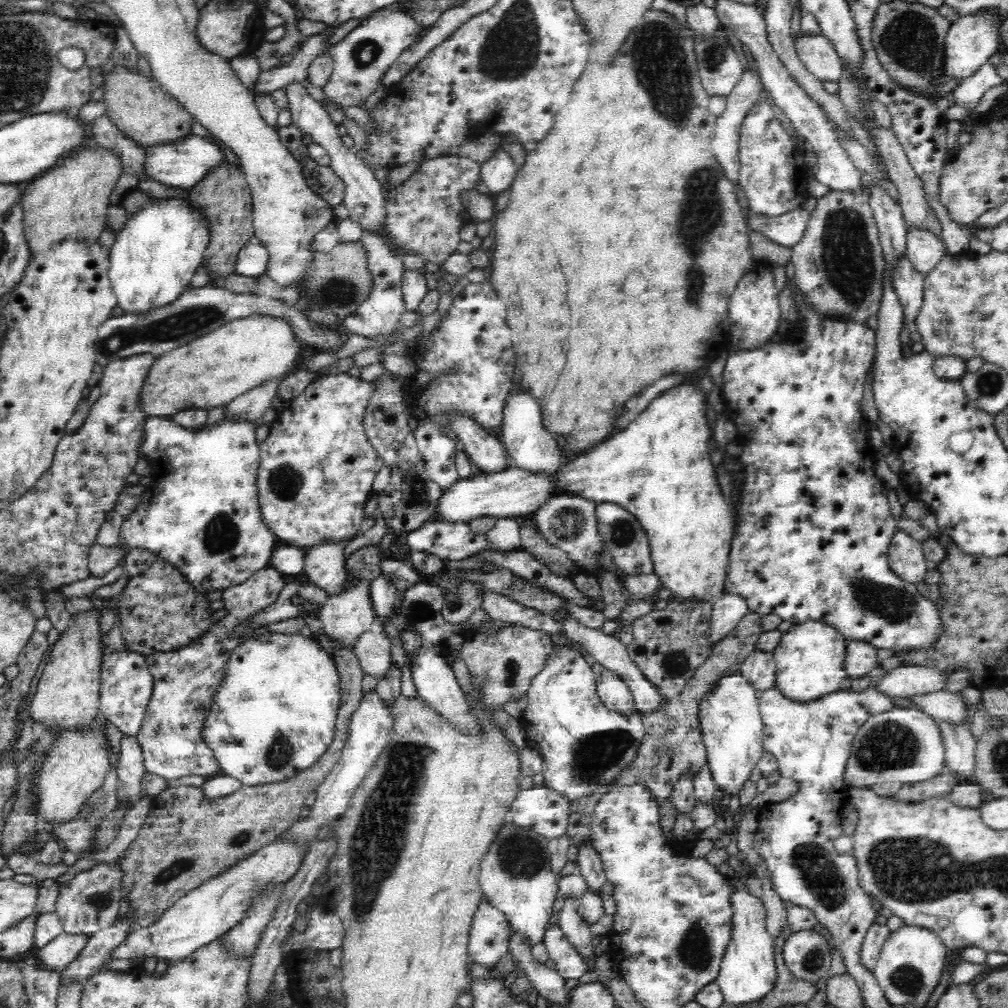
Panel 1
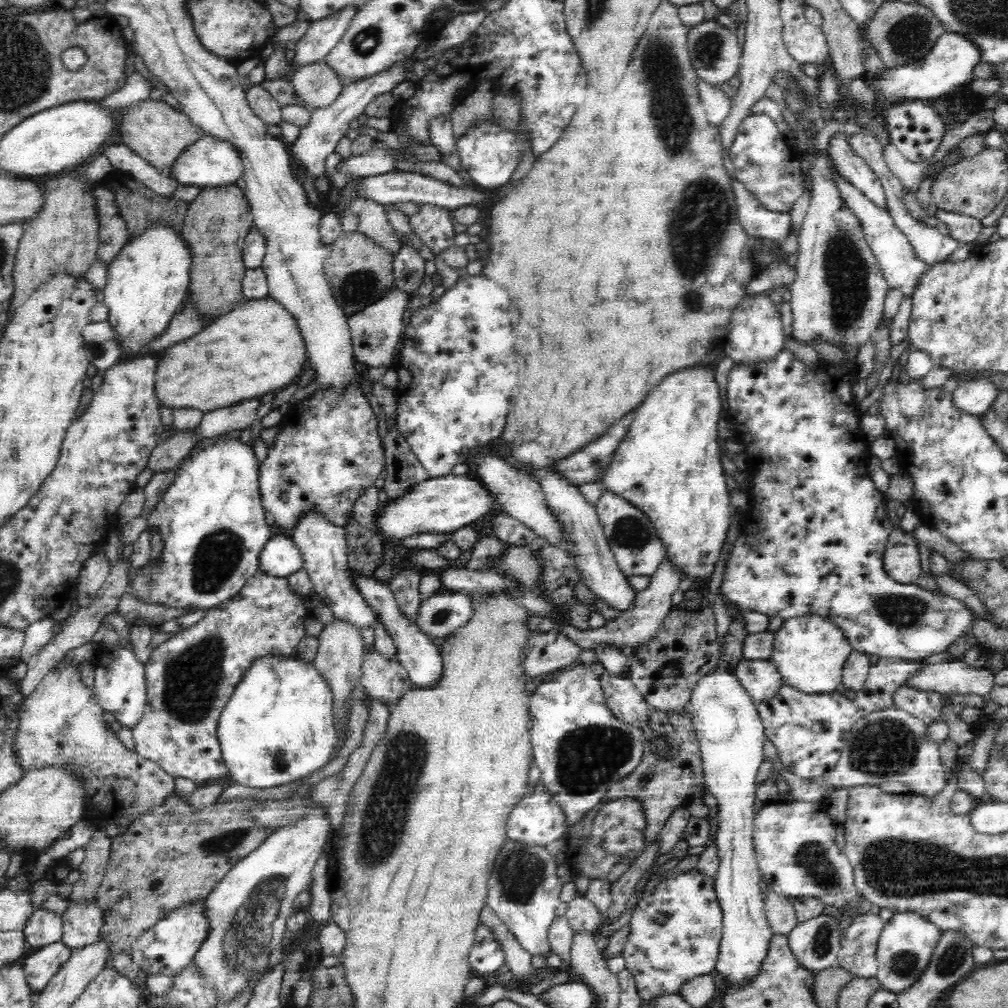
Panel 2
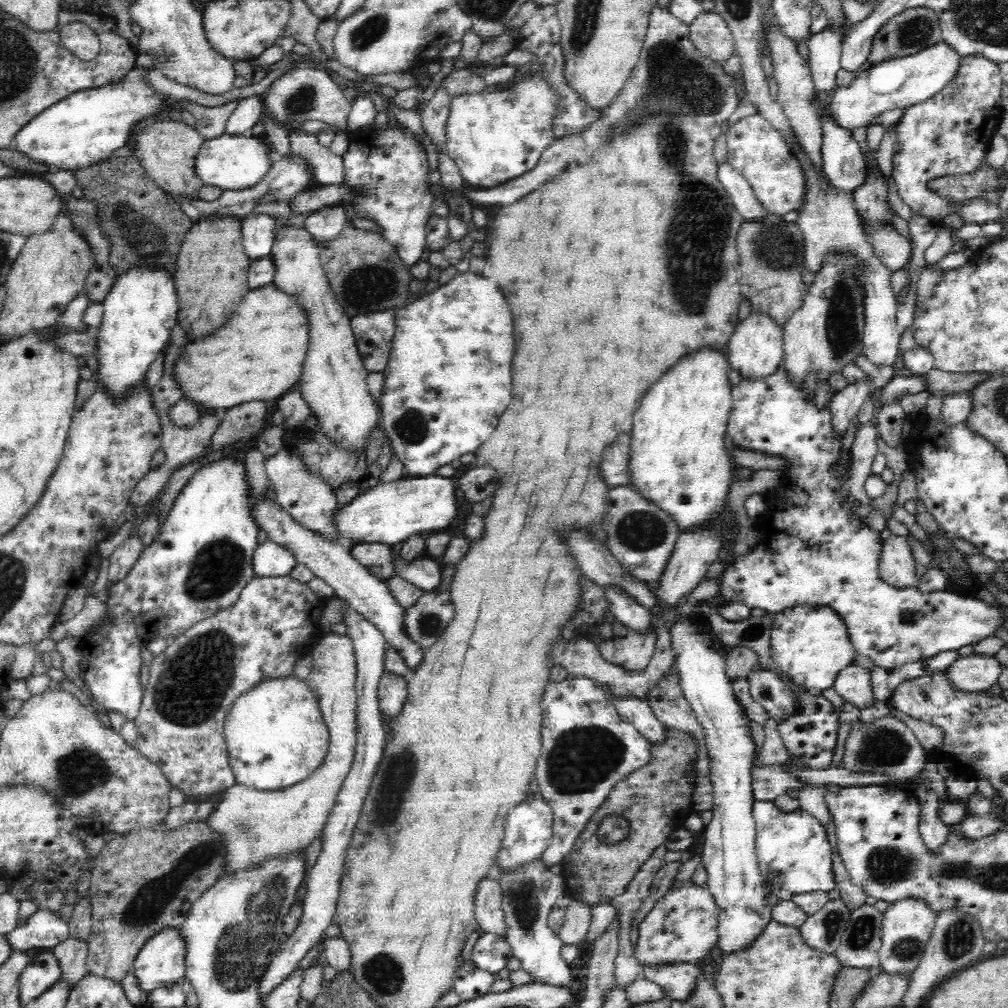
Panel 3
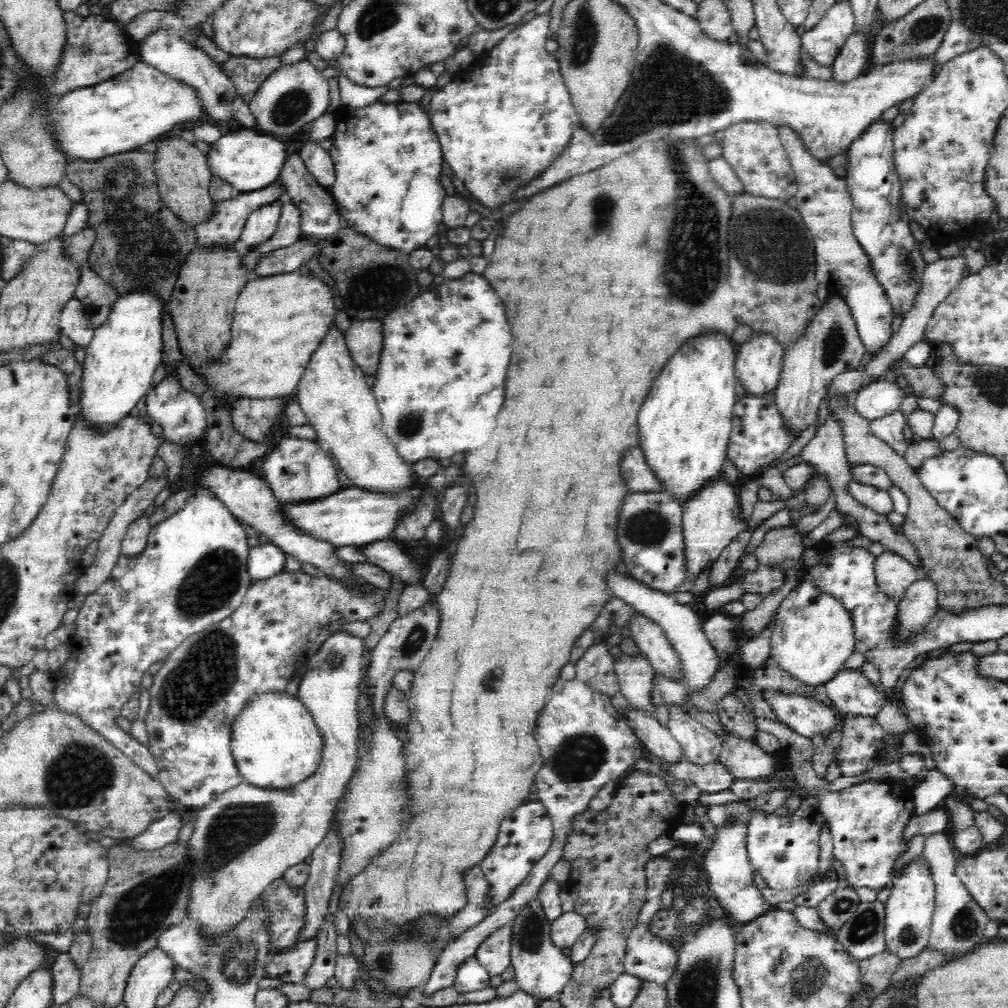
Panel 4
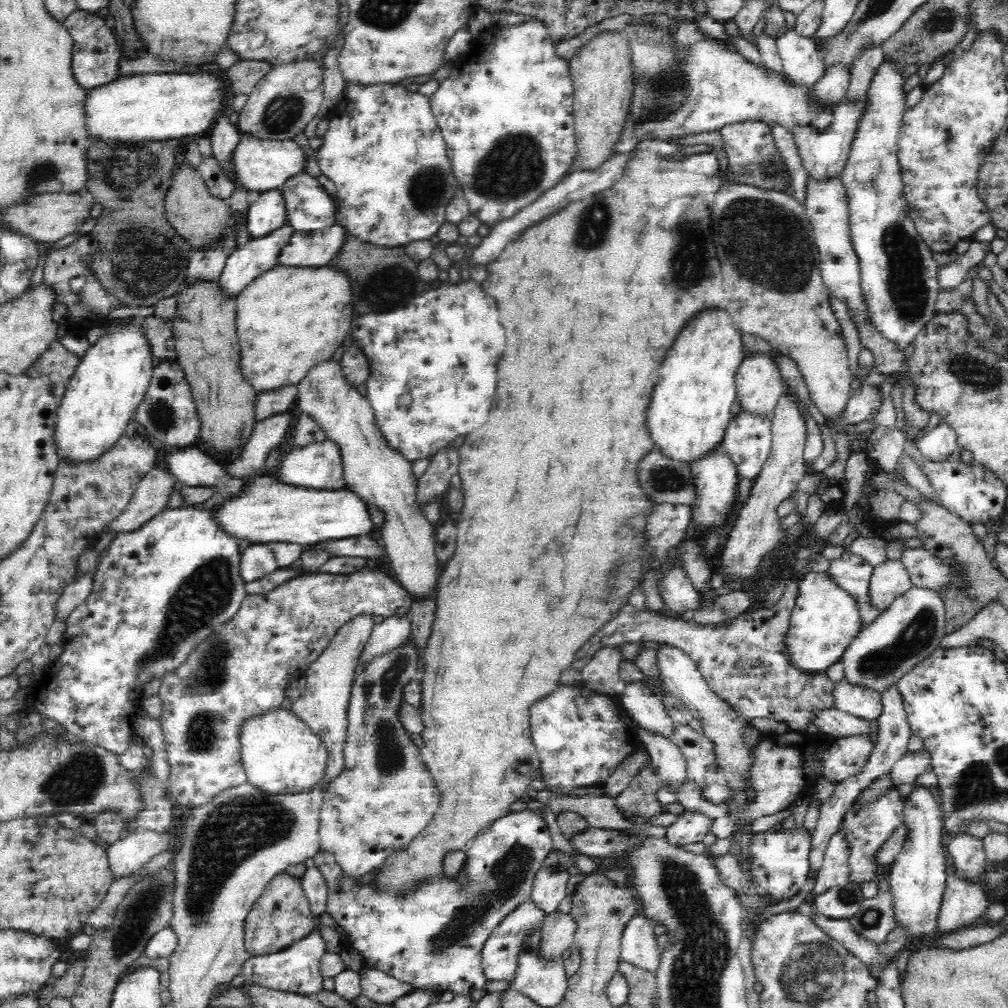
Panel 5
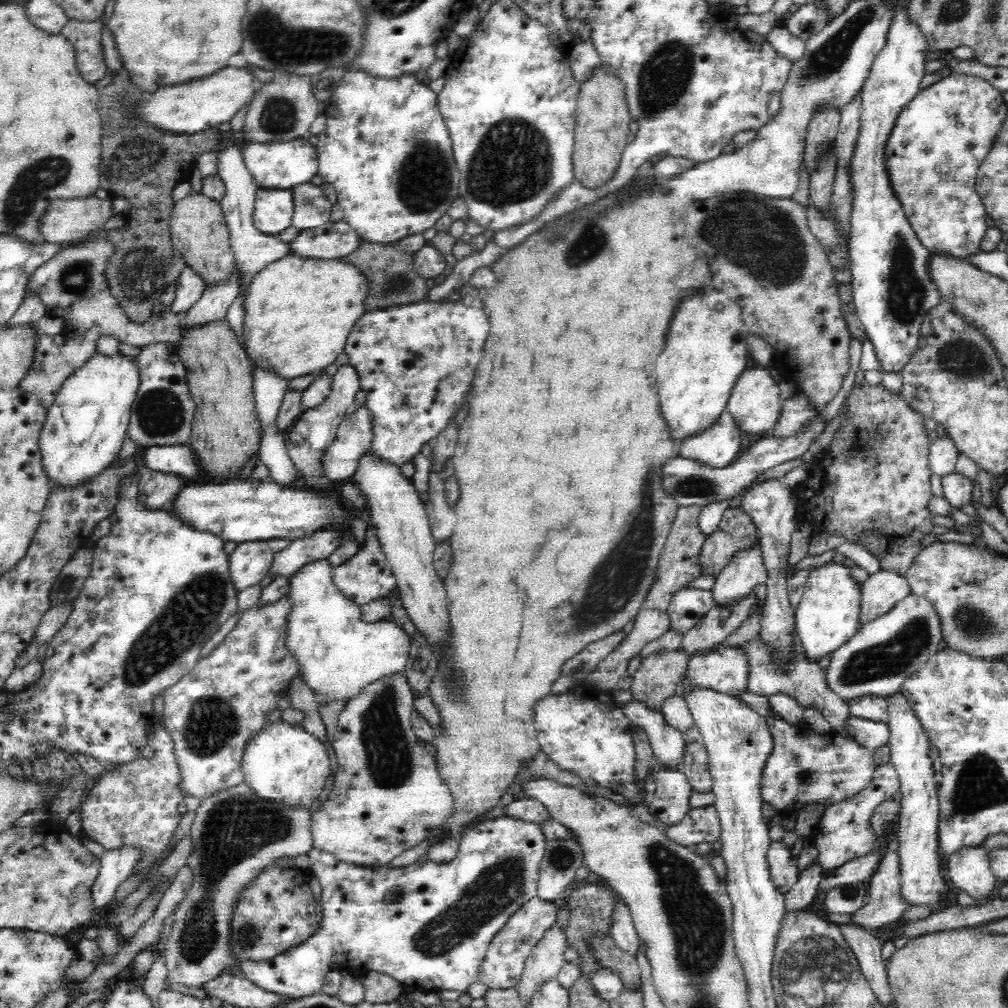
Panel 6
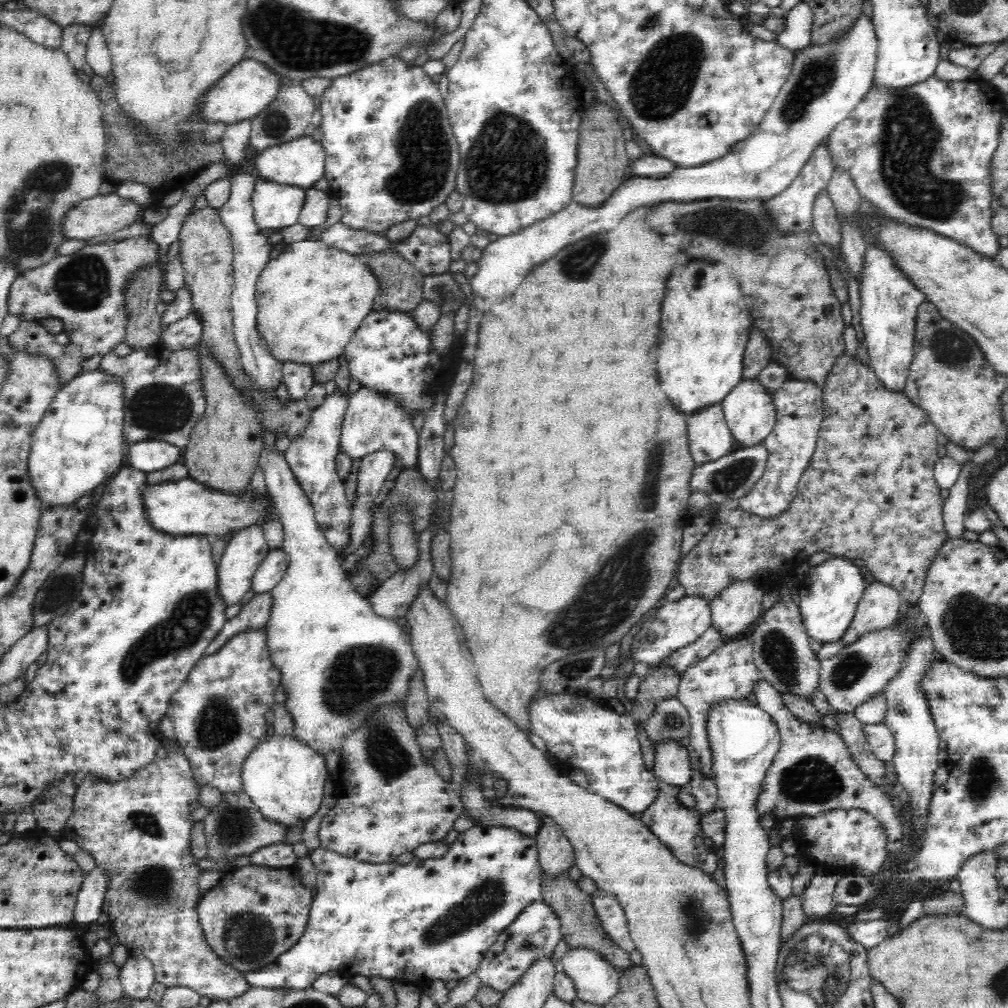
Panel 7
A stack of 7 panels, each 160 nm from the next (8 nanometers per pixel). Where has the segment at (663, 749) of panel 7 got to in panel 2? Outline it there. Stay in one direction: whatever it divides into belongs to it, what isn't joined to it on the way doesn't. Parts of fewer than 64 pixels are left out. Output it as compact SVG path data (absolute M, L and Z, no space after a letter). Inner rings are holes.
M666 557L651 577L648 588L636 593L633 607L623 613L617 613L615 621L610 621L600 628L588 629L587 631L580 631L569 624L558 625L556 629L560 634L565 634L570 640L573 640L580 648L596 652L600 647L614 646L618 651L623 652L626 648L630 648L631 654L635 653L658 634L664 619L675 607L671 601L672 595L678 590L678 586L684 578L686 578L685 573L681 572Z

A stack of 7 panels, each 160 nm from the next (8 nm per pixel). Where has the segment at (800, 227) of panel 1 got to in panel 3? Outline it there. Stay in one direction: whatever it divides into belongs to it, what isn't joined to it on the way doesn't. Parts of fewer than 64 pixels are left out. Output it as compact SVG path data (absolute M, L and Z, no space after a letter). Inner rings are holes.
M720 163L716 168L716 177L726 189L735 210L742 215L744 220L752 222L764 216L765 208L756 198L752 187L731 164Z

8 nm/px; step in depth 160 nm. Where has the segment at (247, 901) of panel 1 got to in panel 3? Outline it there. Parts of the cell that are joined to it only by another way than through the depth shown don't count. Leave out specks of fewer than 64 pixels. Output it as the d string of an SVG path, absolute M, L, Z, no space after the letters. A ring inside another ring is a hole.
M176 929L152 935L142 946L133 964L140 990L148 996L160 987L177 984L184 976L184 940Z

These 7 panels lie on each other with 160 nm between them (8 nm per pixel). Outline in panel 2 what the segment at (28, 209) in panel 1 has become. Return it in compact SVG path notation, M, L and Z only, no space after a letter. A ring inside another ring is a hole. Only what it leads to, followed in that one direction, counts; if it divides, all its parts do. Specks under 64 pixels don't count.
M66 174L44 184L43 209L23 224L23 235L12 266L12 285L8 321L32 291L63 268L72 277L82 276L97 259L98 219L92 188L84 186L80 174ZM64 264L64 266L57 266Z

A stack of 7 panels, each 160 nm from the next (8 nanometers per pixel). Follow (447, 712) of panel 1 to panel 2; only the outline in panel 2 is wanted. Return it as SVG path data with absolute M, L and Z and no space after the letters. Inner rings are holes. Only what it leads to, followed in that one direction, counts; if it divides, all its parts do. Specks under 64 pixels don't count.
M350 565L348 573L353 577L356 589L360 595L364 596L368 607L374 611L375 619L384 623L384 629L392 637L394 646L397 648L396 659L406 669L412 686L430 688L432 684L436 684L438 678L442 676L442 657L440 657L438 645L430 640L428 635L420 631L414 621L409 620L405 614L399 611L398 601L387 583L376 581L373 577L368 577L365 574L358 574L351 570Z

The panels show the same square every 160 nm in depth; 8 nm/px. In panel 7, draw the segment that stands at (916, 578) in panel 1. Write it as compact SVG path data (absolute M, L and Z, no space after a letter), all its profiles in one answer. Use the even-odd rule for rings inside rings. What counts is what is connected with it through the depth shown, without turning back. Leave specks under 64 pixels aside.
M880 581L868 585L857 604L850 626L840 636L840 644L845 647L855 643L866 633L887 629L896 621L898 612L902 609L901 603L898 591L890 585Z

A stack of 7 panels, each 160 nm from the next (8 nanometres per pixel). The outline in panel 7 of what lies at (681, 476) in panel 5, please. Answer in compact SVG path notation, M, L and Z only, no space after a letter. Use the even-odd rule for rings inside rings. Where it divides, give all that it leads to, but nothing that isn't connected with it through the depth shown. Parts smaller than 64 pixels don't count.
M758 444L758 446L752 446L752 448L739 448L718 460L703 465L695 465L689 486L691 490L707 492L711 502L716 504L724 503L728 499L739 500L740 497L748 494L757 480L760 480L765 470L766 456L768 456L768 451L763 444Z

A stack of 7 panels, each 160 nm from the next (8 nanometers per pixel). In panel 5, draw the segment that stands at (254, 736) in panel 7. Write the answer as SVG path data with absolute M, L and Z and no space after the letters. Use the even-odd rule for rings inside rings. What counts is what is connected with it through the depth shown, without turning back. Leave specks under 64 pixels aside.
M385 565L376 568L362 566L359 571L344 575L340 574L338 577L328 573L315 575L302 575L294 578L294 580L290 579L266 594L247 595L242 601L238 612L223 626L222 632L213 633L206 637L197 647L193 648L184 664L181 664L175 671L166 673L164 678L161 678L162 685L157 694L162 700L163 709L159 721L161 730L164 731L165 750L167 750L167 762L169 763L169 795L177 807L196 809L201 804L210 803L212 798L220 795L220 792L228 791L228 788L235 788L247 782L247 774L241 763L241 724L244 724L244 721L250 717L278 708L285 698L284 694L286 694L286 688L288 688L290 680L305 674L310 665L324 652L324 649L336 636L337 630L344 626L348 620L358 616L358 614L373 614L373 616L384 616L385 618L396 615L408 616L410 614L411 604L413 603L412 597L389 575Z

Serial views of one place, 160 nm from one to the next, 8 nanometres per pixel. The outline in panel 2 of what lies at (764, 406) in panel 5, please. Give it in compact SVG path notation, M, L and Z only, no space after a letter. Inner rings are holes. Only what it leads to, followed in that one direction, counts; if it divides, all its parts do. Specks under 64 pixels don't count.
M760 293L754 297L744 296L732 314L724 356L729 356L736 365L753 365L768 362L782 350L788 337L784 335L781 314L768 296Z

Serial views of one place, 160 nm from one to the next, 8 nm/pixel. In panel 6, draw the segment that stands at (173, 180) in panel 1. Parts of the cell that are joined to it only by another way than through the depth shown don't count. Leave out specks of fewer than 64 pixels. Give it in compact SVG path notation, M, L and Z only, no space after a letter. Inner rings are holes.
M303 138L268 144L248 143L242 150L242 154L245 166L259 188L293 189L299 184L310 183L319 171L317 149Z

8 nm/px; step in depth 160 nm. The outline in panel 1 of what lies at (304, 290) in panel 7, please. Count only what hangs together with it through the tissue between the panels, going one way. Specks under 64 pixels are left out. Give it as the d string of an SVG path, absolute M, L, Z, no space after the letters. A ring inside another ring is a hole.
M252 314L248 318L238 318L234 322L228 322L220 326L214 332L208 332L206 336L196 338L194 342L188 342L186 346L173 348L157 357L148 374L144 390L140 392L140 407L148 417L162 416L170 418L171 415L184 409L212 410L219 406L226 406L234 396L240 396L248 392L250 388L260 386L268 380L283 381L298 360L303 358L304 344L300 338L296 338L291 324L280 318L270 315Z

